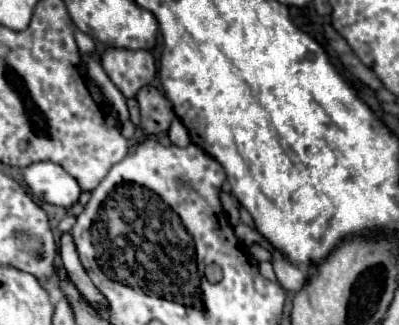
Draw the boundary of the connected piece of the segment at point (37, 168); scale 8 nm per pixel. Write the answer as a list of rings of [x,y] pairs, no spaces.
[[[33,162],[21,170],[21,176],[33,196],[47,204],[71,208],[81,194],[77,180],[55,162]]]

